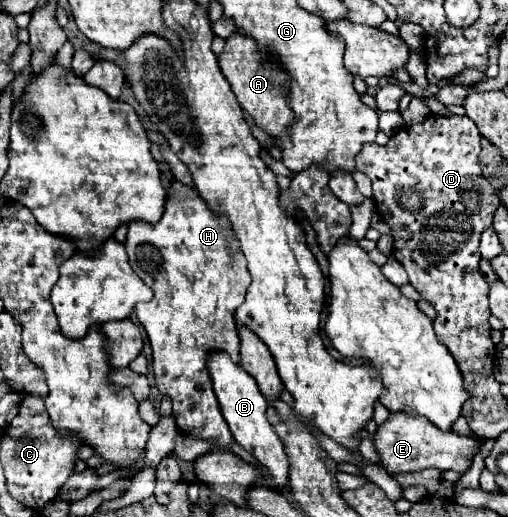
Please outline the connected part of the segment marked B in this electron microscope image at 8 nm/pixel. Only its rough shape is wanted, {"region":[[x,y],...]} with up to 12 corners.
{"region":[[223,350],[207,370],[229,430],[287,486],[289,458],[255,378]]}

